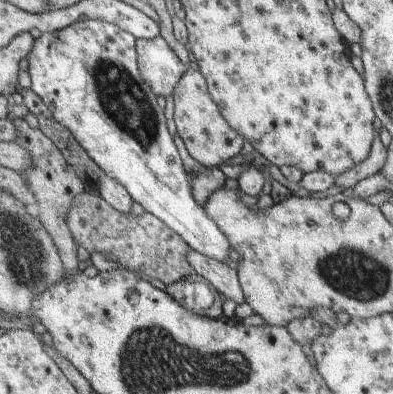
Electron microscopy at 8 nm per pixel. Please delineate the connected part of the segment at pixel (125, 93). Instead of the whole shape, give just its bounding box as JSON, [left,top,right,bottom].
[28,18,231,262]

